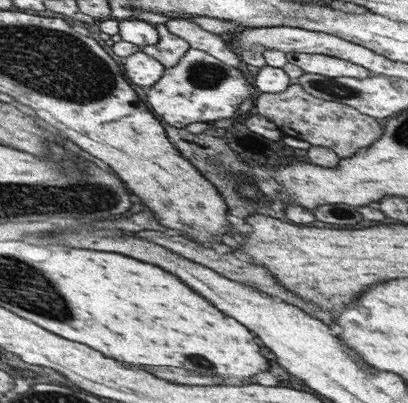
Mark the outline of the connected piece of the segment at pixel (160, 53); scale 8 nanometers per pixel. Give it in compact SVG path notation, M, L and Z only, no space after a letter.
M153 24L159 35L159 42L153 46L143 46L141 50L149 56L155 57L165 68L175 66L189 50L190 44L169 32L166 24Z

